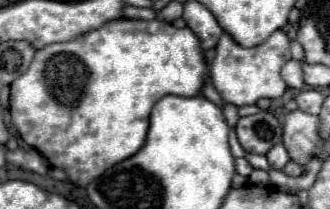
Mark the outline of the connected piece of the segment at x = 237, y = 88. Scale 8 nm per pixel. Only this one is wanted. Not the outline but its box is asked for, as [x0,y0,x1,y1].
[210,31,290,107]

